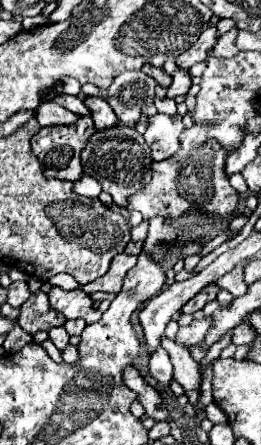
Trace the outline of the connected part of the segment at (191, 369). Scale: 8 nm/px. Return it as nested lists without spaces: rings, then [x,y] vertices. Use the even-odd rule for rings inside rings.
[[[162,336],[160,346],[170,354],[174,364],[174,378],[184,386],[184,394],[188,396],[190,404],[196,406],[200,400],[200,364],[192,360],[184,346],[176,346],[172,340]]]

